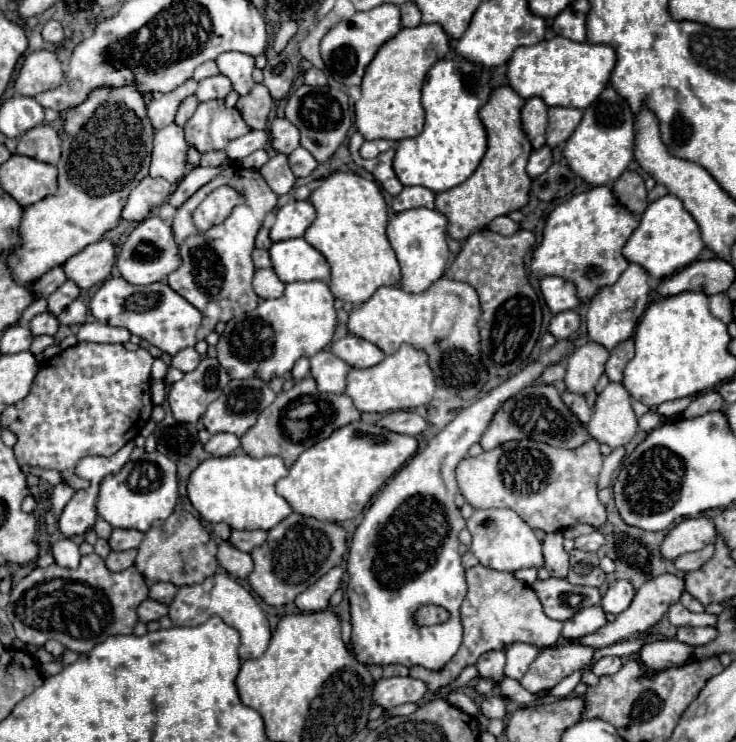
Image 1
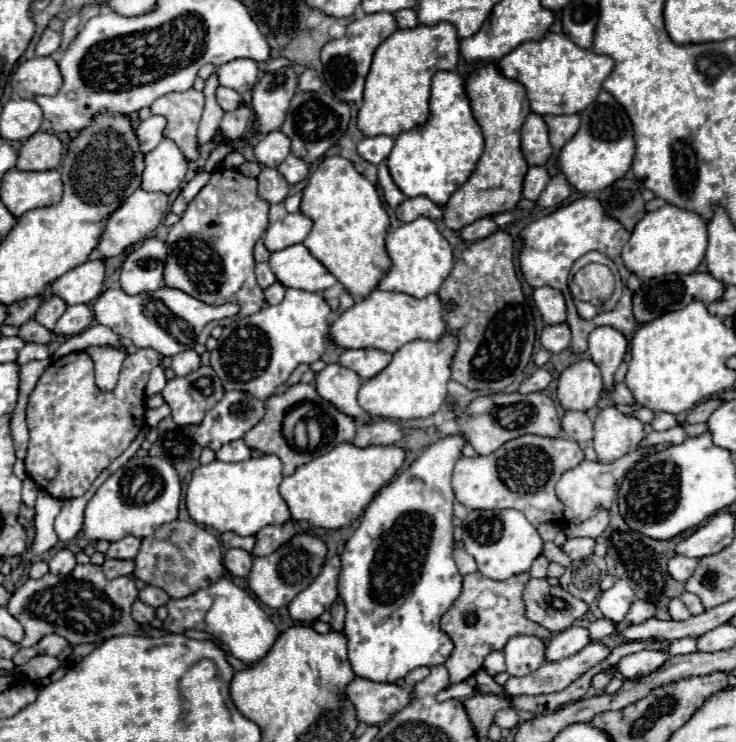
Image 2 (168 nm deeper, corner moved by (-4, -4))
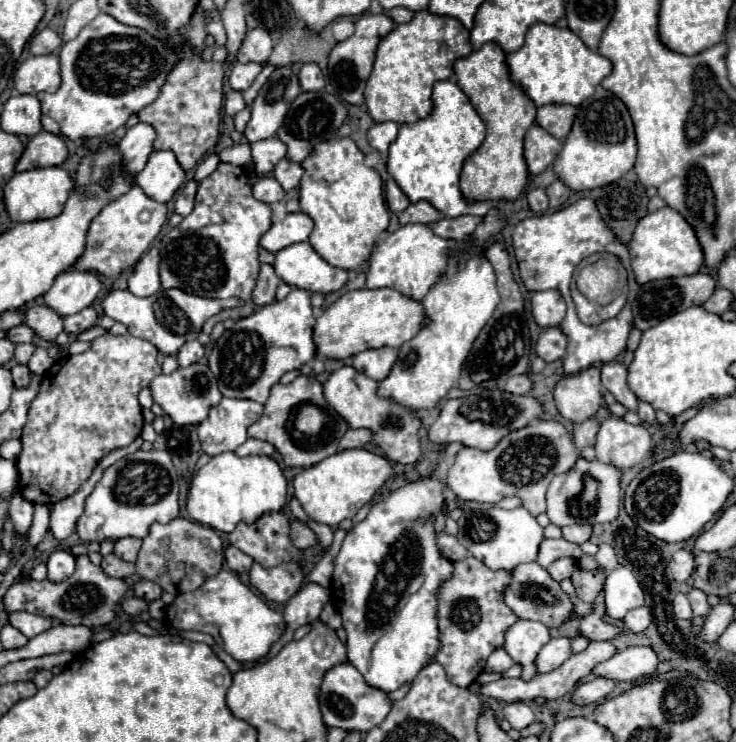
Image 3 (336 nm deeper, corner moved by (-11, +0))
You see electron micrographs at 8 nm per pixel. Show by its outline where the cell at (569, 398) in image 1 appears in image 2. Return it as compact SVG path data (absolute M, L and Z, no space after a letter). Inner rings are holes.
M566 412L562 418L562 430L570 440L584 444L592 440L592 420L586 412Z

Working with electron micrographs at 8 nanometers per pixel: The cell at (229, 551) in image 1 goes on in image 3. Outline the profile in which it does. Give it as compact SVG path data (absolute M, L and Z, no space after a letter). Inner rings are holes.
M229 546L229 548L225 550L225 560L227 560L227 566L229 566L233 572L237 572L237 574L249 572L249 568L253 566L253 558L247 556L245 552L241 552L241 550L235 548L235 546Z

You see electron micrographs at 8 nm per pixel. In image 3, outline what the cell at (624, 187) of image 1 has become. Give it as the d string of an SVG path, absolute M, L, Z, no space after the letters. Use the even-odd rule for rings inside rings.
M621 178L617 182L591 190L589 196L597 202L603 220L607 220L619 240L627 244L637 222L647 214L649 198L645 194L645 186L641 182Z

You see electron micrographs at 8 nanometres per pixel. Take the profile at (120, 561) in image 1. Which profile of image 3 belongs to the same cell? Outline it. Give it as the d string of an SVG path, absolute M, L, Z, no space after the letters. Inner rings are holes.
M115 554L105 556L101 562L101 568L105 570L107 576L113 576L113 578L127 578L127 576L135 574L135 564L119 560Z

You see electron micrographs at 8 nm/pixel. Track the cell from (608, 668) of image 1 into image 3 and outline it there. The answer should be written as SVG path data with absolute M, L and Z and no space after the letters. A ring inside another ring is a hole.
M595 678L591 682L581 684L575 694L573 694L573 702L575 704L591 704L591 702L601 702L603 698L607 698L615 688L615 680L609 678Z

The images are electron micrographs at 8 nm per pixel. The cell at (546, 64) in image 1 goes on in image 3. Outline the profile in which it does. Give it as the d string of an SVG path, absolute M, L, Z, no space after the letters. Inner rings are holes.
M535 24L529 28L527 36L525 36L525 44L517 50L507 54L507 66L511 72L511 80L523 88L523 92L537 104L537 106L545 106L545 104L571 104L571 106L579 106L583 100L591 98L595 92L595 86L601 84L603 78L607 78L613 72L613 64L609 58L601 56L599 52L589 50L583 40L573 34L569 28L557 28L551 24Z

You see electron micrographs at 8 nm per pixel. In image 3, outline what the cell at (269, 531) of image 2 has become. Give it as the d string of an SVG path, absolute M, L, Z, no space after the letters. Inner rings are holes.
M291 520L289 528L291 528L291 542L293 542L295 548L305 550L305 548L309 548L309 546L315 544L315 540L317 540L315 532L309 526L305 530L305 524L301 520Z

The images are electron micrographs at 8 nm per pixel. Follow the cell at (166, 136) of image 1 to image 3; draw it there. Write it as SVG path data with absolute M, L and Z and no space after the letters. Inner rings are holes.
M157 150L149 156L143 172L135 176L135 184L153 200L169 202L185 182L185 170L171 150Z

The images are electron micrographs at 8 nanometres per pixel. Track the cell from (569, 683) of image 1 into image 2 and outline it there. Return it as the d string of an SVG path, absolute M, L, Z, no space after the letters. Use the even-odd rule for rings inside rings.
M692 636L674 640L674 642L670 644L670 654L672 654L672 656L678 656L678 654L690 654L690 652L696 652L696 650L698 650L698 648L696 648L696 640L698 640L698 638L692 638Z

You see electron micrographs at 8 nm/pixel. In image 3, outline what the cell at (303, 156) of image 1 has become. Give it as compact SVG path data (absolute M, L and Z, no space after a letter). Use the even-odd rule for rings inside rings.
M283 158L275 170L273 170L273 176L283 184L283 190L291 190L291 188L297 188L299 182L301 182L301 176L303 176L303 166L299 162L291 162L289 158Z

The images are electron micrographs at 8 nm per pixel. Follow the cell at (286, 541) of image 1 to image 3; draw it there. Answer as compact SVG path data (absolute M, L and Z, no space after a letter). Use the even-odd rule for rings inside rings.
M297 560L283 562L273 568L265 568L261 564L253 564L251 568L251 584L267 598L277 604L285 604L295 592L299 592L307 574L303 572L303 564Z

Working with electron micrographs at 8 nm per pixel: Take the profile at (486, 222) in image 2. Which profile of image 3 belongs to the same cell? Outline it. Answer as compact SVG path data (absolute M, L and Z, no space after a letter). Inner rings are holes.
M457 216L457 218L441 218L433 224L433 232L441 238L453 238L453 240L465 240L475 232L475 228L483 222L481 216Z

